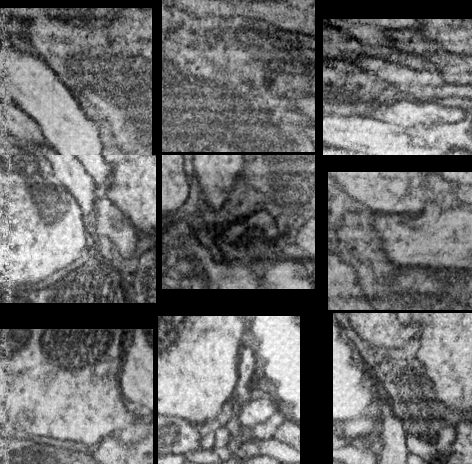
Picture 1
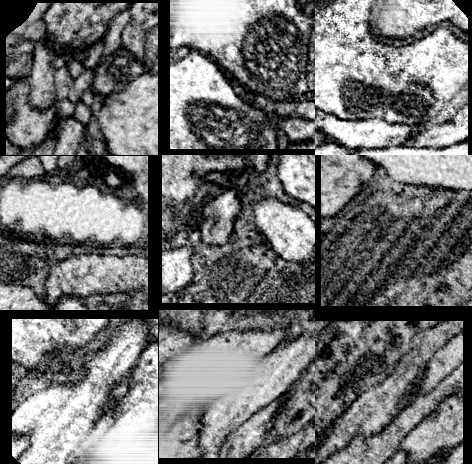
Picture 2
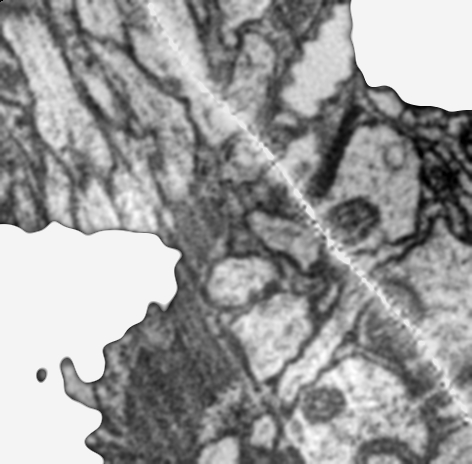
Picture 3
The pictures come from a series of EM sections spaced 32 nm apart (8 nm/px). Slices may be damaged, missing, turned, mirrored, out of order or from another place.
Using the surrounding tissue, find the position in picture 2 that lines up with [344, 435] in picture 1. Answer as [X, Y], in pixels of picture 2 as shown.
[11, 184]

